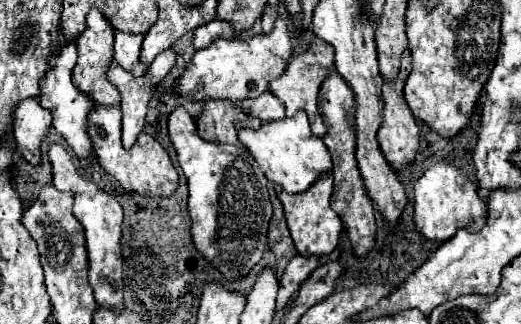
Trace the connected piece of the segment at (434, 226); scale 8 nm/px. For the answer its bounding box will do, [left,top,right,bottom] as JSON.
[414,163,486,243]

